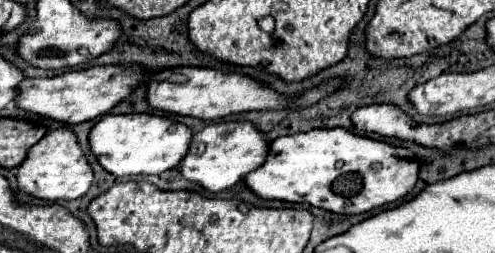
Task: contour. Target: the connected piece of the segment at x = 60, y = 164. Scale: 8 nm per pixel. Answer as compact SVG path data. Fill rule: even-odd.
M58 127L46 133L44 139L32 147L26 161L18 167L18 189L46 201L78 199L90 189L92 181L94 171L88 163L88 157L82 153L76 133L68 127Z

